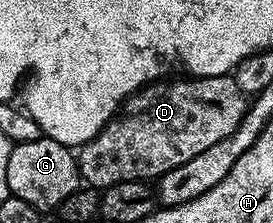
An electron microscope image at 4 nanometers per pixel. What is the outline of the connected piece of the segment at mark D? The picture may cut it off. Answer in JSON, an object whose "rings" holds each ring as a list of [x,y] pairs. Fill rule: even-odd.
{"rings":[[[231,75],[153,81],[132,93],[96,137],[78,146],[79,176],[100,191],[122,181],[154,182],[173,167],[189,163],[193,155],[209,151],[213,143],[229,139],[247,114],[248,104]]]}

